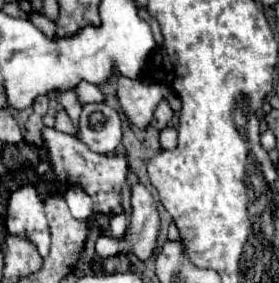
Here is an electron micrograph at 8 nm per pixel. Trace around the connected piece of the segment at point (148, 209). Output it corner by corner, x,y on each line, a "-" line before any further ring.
143,183
131,187
131,221
121,237
99,237
95,251
99,257
111,255
135,255
137,259
149,259
155,253
159,235
159,213
153,195

